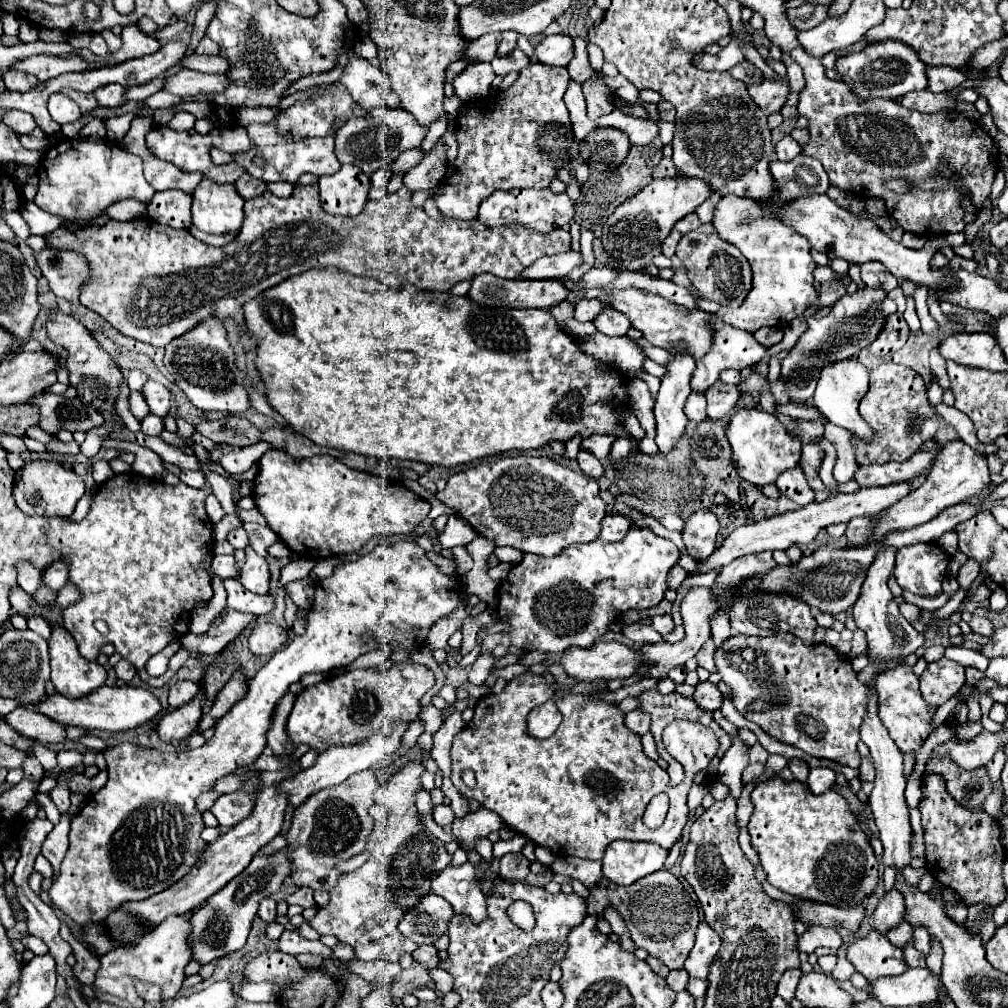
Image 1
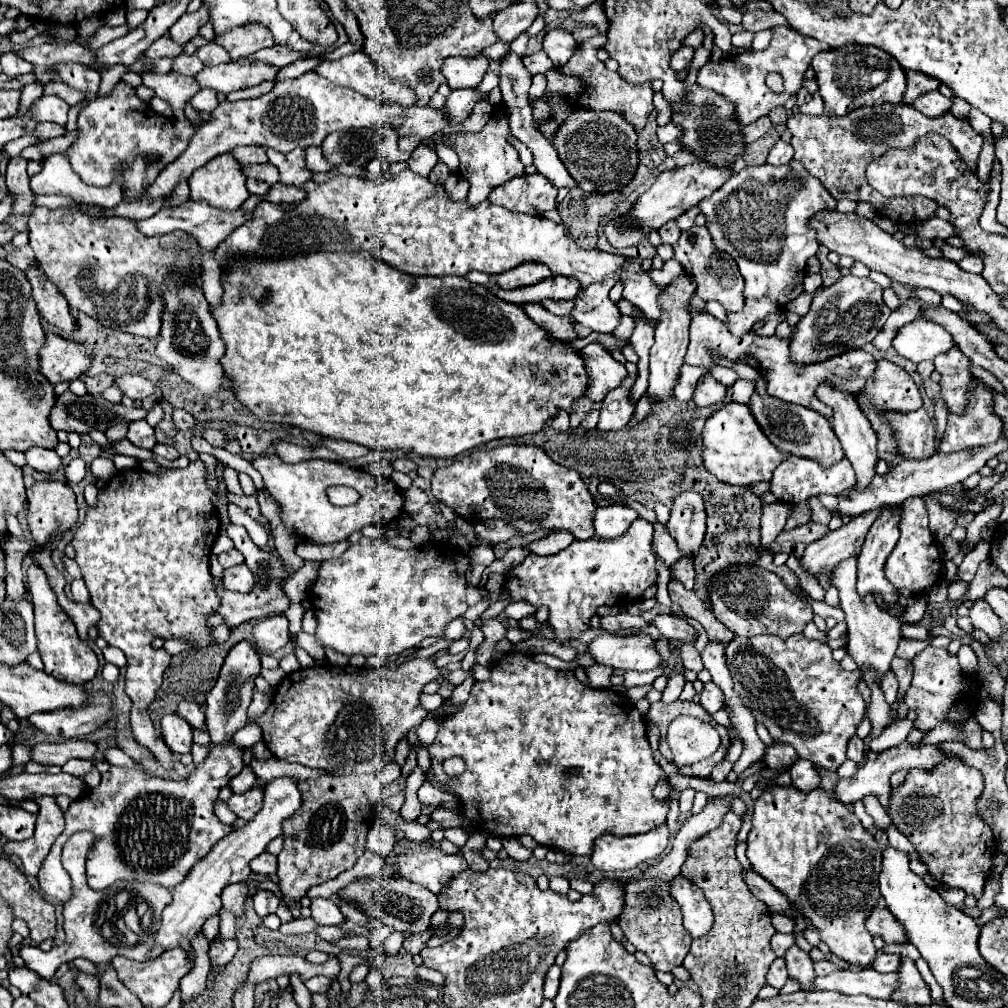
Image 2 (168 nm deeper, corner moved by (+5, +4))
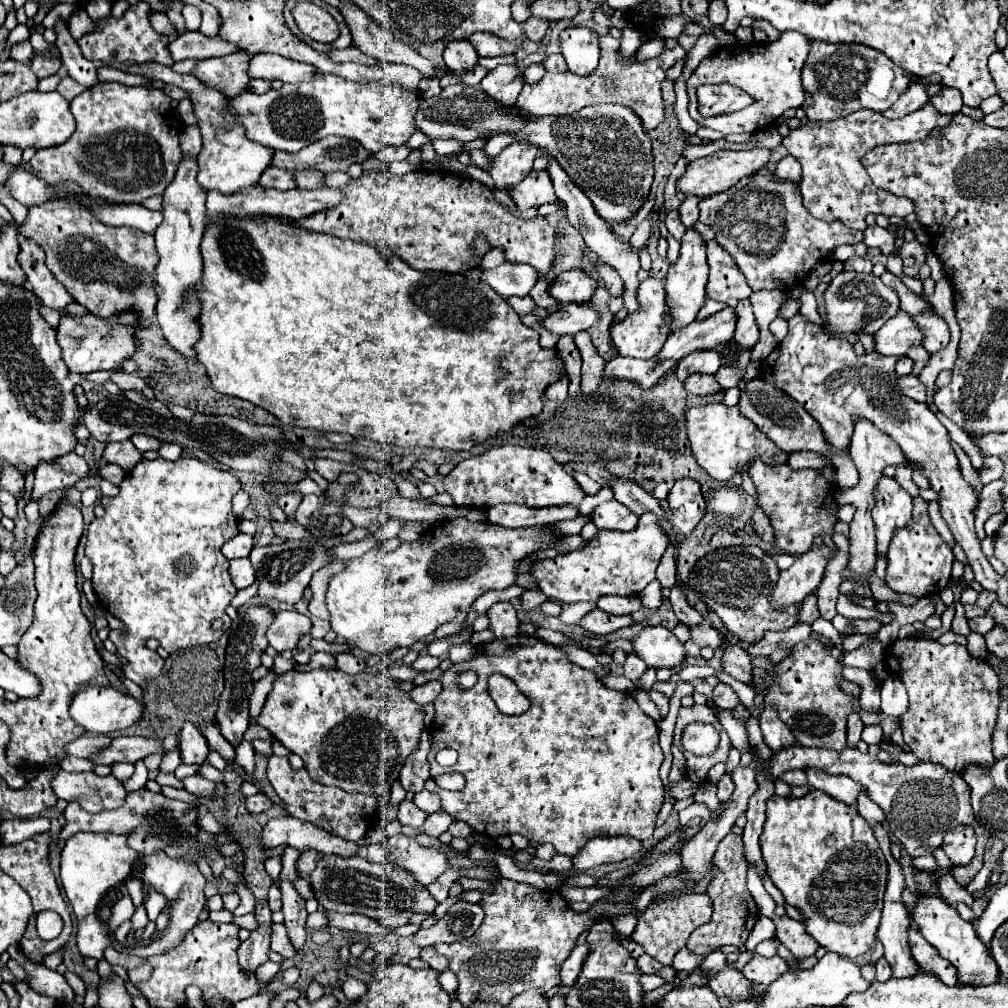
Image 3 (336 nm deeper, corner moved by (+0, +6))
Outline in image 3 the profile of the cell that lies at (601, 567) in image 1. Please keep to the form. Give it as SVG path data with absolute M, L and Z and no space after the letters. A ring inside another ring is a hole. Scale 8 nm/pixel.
M643 514L635 530L631 532L601 530L581 550L535 562L533 574L539 582L539 590L559 602L579 602L579 600L597 602L605 594L633 596L643 592L643 588L651 580L655 580L655 570L667 546L669 538L661 528L659 518L655 514Z

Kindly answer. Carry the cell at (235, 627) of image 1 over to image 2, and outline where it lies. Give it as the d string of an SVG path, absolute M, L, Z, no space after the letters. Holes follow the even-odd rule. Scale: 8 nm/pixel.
M222 524L222 532L232 538L234 542L234 547L243 554L245 557L245 563L250 566L250 570L256 574L256 584L252 588L252 592L248 594L236 594L236 592L230 592L223 588L223 583L220 578L214 578L214 584L216 586L216 592L220 596L220 608L218 608L218 614L224 618L224 624L232 630L236 628L238 624L246 622L246 620L260 620L260 618L266 618L268 614L284 614L290 606L290 600L284 596L282 588L280 588L280 580L284 580L288 576L288 572L284 570L284 564L282 560L278 560L278 556L274 552L266 552L266 550L260 550L248 536L246 528L244 526L238 526L238 524Z

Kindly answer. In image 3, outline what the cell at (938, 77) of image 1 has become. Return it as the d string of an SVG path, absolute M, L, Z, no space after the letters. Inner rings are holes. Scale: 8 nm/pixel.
M925 78L921 82L913 82L913 86L909 86L909 90L905 94L901 94L901 98L883 112L885 118L903 118L905 114L915 112L917 108L923 108L929 100L927 92L925 92L925 84L931 82L931 78Z

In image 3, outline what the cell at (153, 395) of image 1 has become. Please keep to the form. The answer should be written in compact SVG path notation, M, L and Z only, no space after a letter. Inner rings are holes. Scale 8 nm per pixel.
M123 370L113 372L113 374L111 374L111 380L113 380L119 388L123 388L123 390L135 390L135 392L141 392L141 390L145 388L143 378L139 378L137 374L127 374L127 372L123 372Z

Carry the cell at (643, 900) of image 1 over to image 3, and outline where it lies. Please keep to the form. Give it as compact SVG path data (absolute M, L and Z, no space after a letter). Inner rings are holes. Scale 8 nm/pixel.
M679 896L679 898L671 898L671 900L657 900L655 904L651 904L641 916L639 916L639 924L635 928L635 932L631 934L631 938L641 944L645 948L645 952L649 956L653 956L657 962L661 964L671 964L673 956L677 954L677 950L681 950L689 938L689 934L709 922L713 912L713 902L709 896Z

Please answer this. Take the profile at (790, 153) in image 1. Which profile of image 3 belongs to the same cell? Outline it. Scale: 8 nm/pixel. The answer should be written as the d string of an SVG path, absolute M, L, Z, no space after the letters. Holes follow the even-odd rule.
M785 156L785 158L777 164L775 176L781 178L781 180L799 184L799 182L801 182L801 164L797 164L797 160L795 160L793 156Z

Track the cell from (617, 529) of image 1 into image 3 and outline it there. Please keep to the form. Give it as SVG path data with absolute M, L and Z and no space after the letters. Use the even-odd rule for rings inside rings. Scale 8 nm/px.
M609 500L605 504L599 504L593 512L593 522L601 530L623 530L629 532L637 526L639 516L633 514L627 506L623 506L617 500Z

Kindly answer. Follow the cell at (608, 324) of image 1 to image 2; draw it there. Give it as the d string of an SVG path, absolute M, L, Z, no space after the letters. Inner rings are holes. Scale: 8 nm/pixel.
M610 276L600 284L592 284L586 290L580 290L572 318L596 332L614 332L620 324L620 312L618 306L608 298L612 284L614 280Z

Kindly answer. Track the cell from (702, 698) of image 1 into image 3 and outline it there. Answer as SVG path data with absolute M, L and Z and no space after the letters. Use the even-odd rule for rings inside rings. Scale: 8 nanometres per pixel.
M719 682L719 684L715 686L713 700L715 700L717 706L729 708L729 710L733 710L733 708L739 704L739 696L733 692L731 686L727 686L727 684L723 684L723 682Z

